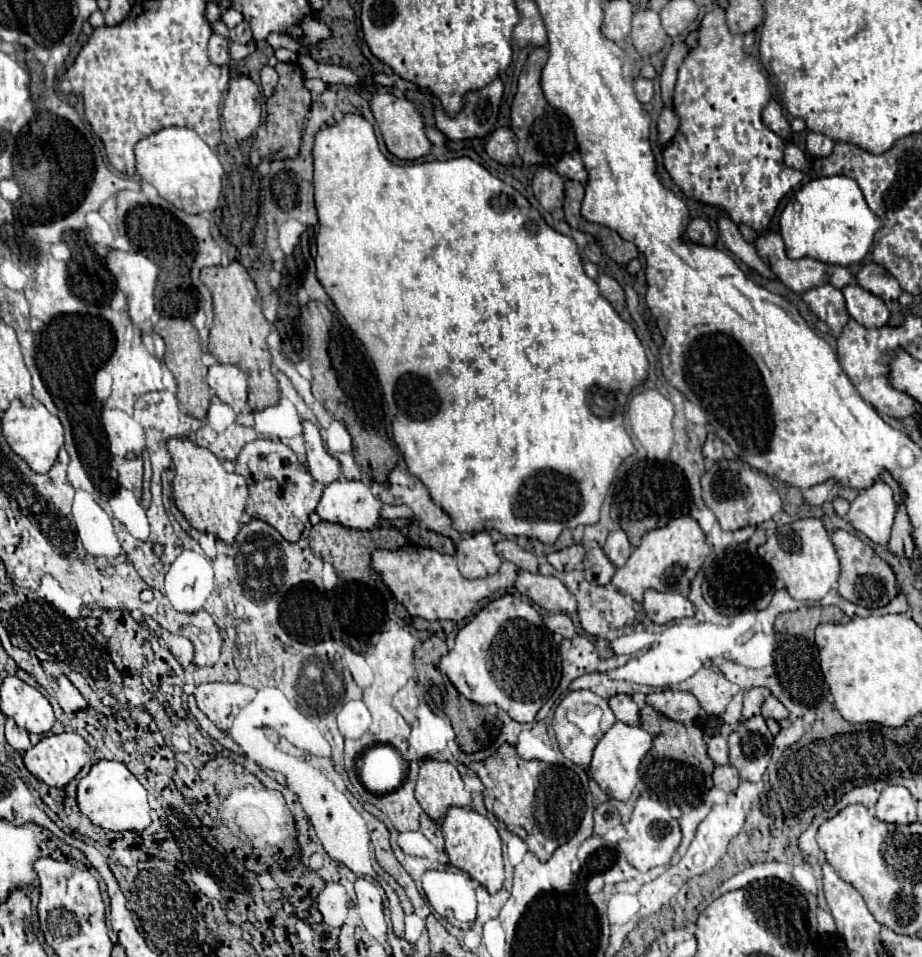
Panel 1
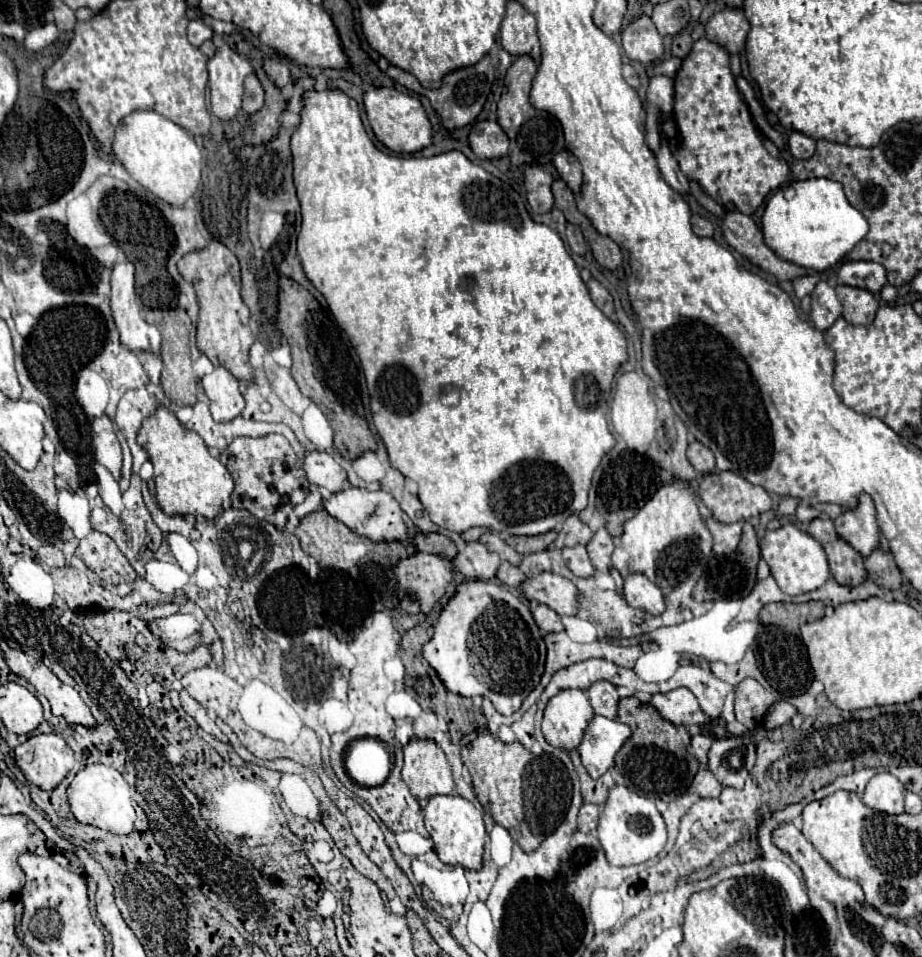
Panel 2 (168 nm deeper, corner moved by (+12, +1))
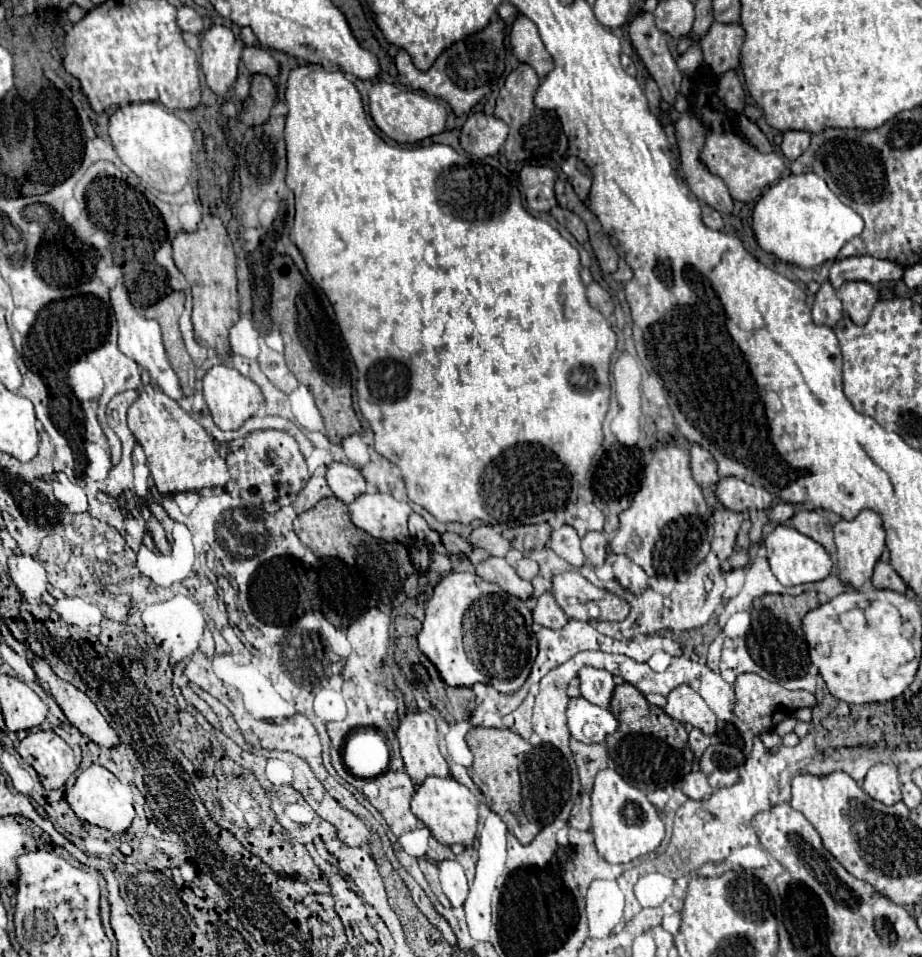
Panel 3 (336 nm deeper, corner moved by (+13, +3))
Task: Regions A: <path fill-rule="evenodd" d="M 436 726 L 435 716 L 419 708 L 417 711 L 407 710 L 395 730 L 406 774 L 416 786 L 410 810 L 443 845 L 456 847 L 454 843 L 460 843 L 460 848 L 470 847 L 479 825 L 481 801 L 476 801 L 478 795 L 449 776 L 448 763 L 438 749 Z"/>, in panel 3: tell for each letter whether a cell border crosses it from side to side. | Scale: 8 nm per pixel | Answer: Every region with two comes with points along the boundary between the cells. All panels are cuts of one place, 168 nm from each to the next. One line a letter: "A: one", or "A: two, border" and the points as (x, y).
A: two, border (448, 776), (430, 774), (416, 787)

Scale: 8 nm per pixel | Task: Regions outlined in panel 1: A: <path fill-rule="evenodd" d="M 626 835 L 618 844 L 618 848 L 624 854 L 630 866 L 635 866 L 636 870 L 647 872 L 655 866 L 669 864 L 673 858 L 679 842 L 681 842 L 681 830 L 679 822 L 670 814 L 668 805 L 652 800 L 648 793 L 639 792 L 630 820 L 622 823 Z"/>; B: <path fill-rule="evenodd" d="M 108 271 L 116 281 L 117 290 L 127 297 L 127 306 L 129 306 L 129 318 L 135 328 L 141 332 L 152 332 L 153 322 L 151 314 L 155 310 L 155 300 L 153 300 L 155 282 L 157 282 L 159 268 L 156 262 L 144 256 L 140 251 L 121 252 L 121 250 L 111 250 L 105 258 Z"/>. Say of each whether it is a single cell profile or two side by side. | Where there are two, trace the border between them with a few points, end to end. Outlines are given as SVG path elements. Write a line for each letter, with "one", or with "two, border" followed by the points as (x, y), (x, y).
A: one
B: one

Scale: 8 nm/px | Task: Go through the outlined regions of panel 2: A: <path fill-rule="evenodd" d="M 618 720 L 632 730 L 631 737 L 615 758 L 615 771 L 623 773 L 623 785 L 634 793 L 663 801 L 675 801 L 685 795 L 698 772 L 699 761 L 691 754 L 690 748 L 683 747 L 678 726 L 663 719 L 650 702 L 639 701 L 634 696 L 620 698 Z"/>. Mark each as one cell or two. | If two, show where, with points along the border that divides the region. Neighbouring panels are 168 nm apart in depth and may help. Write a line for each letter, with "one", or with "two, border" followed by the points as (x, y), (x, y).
A: one

